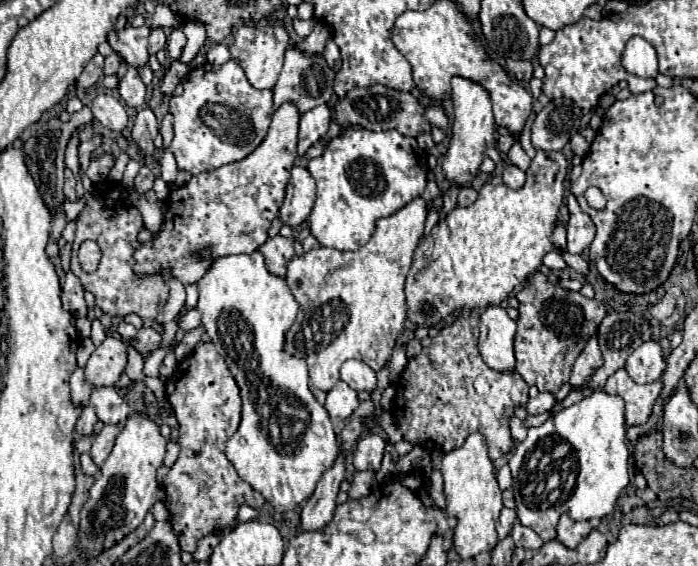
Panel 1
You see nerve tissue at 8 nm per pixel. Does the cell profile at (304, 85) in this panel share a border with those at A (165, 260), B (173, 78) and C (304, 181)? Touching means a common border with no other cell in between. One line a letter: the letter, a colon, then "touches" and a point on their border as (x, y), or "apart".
A: touches (292, 102)
B: apart
C: apart

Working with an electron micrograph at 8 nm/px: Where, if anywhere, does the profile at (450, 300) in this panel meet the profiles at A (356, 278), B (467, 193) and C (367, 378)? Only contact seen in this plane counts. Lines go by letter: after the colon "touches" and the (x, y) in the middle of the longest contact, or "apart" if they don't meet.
A: touches (405, 280)
B: touches (469, 204)
C: apart

